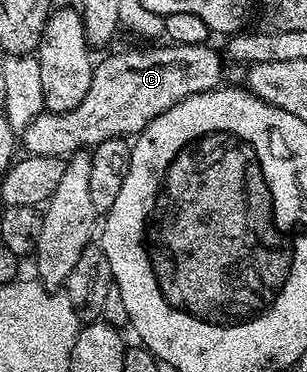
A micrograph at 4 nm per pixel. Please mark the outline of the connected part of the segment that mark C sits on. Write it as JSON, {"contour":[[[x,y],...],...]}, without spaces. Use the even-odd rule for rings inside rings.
{"contour":[[[153,44],[150,50],[129,50],[126,54],[109,54],[93,67],[91,88],[87,88],[87,96],[79,108],[66,114],[42,112],[32,118],[24,130],[20,131],[19,142],[25,145],[24,153],[34,158],[68,159],[82,148],[92,148],[112,138],[136,136],[151,124],[160,114],[165,114],[176,102],[182,102],[196,94],[218,89],[221,82],[222,55],[212,50],[209,44]]]}

